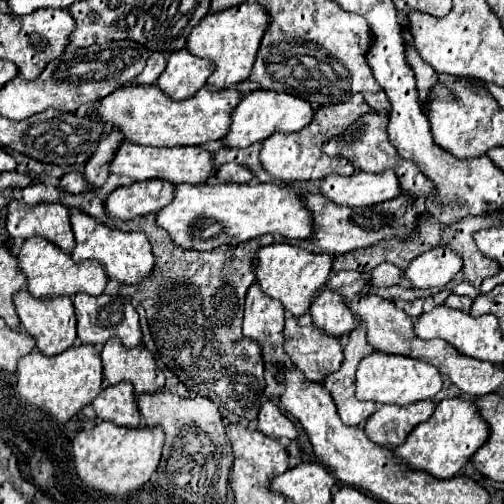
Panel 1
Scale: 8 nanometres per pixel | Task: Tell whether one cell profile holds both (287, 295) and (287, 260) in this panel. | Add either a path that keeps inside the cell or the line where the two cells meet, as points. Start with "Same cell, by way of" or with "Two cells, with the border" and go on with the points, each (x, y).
Same cell, by way of (293, 292)

